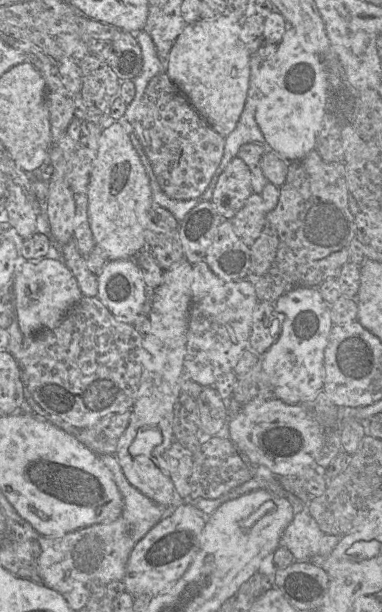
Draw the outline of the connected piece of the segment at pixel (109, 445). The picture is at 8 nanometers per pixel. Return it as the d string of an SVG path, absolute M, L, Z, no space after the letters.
M132 409L111 414L96 424L79 429L76 438L98 456L115 455L118 441L129 425Z

